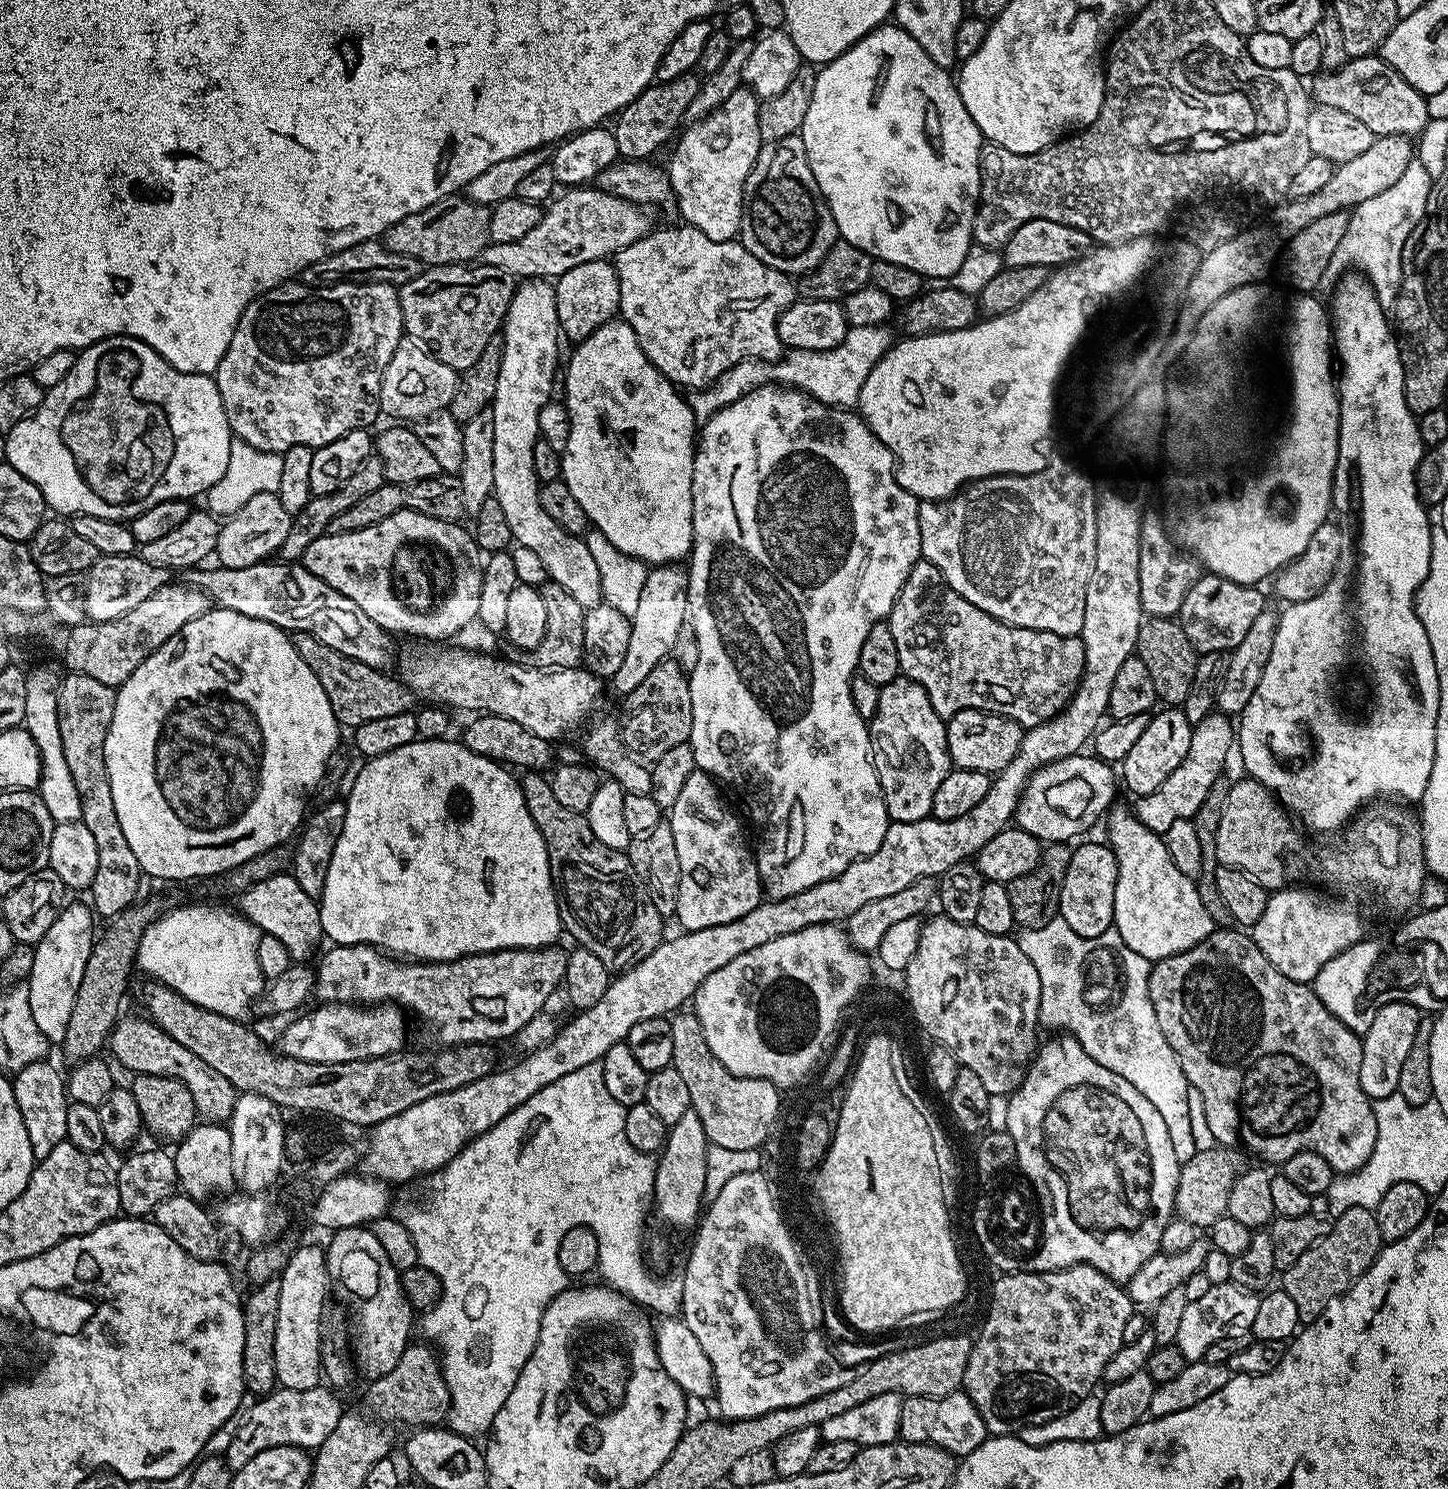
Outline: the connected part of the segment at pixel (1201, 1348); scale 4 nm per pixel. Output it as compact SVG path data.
M1234 1283L1213 1284L1202 1298L1188 1301L1186 1310L1182 1313L1182 1322L1178 1329L1175 1345L1188 1361L1203 1360L1215 1344L1223 1340L1232 1340L1235 1336L1248 1336L1254 1326L1254 1318L1258 1315L1260 1296L1248 1292Z

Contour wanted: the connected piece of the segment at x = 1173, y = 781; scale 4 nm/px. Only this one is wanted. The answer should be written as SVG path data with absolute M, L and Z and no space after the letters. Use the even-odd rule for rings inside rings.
M1213 714L1198 722L1192 729L1190 738L1190 750L1186 750L1186 758L1182 758L1182 766L1154 790L1154 794L1146 794L1135 801L1134 814L1142 826L1146 826L1151 832L1163 834L1174 826L1179 820L1191 820L1195 816L1198 806L1206 802L1206 794L1210 786L1225 771L1224 763L1228 755L1234 752L1234 724L1229 717L1223 714Z

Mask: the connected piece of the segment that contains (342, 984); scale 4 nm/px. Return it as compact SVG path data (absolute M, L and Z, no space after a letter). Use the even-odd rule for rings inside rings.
M337 944L329 949L314 968L317 1001L357 1006L395 1004L424 1020L444 1046L515 1037L534 1014L545 1011L544 1003L563 985L568 961L568 952L560 946L503 948L442 964L393 958L370 944Z

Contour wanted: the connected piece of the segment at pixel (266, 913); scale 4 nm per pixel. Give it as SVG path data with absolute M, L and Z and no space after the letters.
M281 872L258 881L241 893L238 905L241 915L247 917L261 933L278 940L295 963L311 961L316 948L324 940L320 905L315 897L306 893L291 873Z

